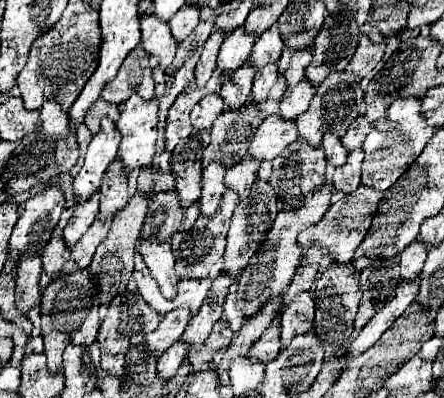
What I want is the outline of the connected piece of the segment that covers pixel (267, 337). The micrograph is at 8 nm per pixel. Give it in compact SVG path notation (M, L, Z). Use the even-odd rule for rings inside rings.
M272 324L272 328L268 328L260 336L260 340L252 346L250 356L258 358L260 362L270 362L270 360L274 360L278 356L278 352L280 352L280 326Z

